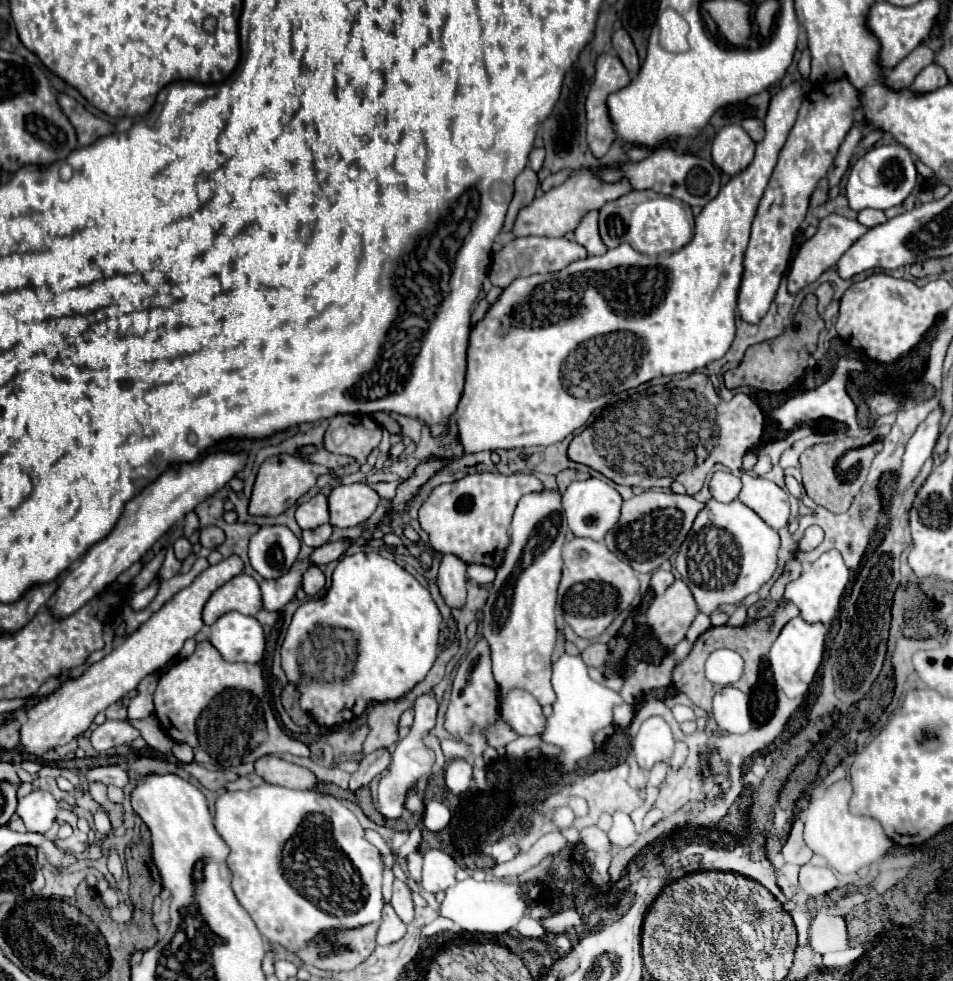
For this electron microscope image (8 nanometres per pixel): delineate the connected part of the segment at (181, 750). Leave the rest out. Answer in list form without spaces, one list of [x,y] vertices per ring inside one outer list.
[[[175,742],[175,744],[173,744],[173,754],[175,754],[175,758],[181,760],[181,762],[193,762],[193,760],[195,760],[193,748],[189,748],[189,744],[179,744],[179,742]]]

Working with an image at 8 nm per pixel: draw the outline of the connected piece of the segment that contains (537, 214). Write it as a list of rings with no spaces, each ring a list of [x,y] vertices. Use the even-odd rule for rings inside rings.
[[[587,168],[577,170],[567,182],[563,182],[557,188],[551,188],[549,192],[537,196],[529,206],[521,208],[517,214],[517,220],[513,224],[513,236],[563,236],[569,230],[575,230],[581,216],[589,210],[599,210],[603,204],[617,200],[619,196],[627,194],[631,186],[623,180],[617,184],[605,184],[597,180]]]

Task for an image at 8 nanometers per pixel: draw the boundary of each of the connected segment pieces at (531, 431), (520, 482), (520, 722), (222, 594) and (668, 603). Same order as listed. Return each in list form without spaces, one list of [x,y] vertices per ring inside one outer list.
[[[801,78],[793,84],[789,84],[787,88],[779,90],[771,98],[769,112],[765,118],[765,138],[757,144],[757,152],[755,152],[753,162],[743,172],[735,174],[719,190],[719,194],[701,210],[701,214],[695,218],[695,234],[693,234],[691,242],[687,246],[683,246],[681,250],[671,252],[669,258],[667,258],[667,254],[659,254],[659,256],[639,254],[629,244],[621,244],[613,250],[607,250],[601,256],[587,256],[585,260],[577,260],[577,262],[569,264],[567,268],[553,272],[553,274],[543,274],[543,276],[535,274],[535,276],[527,276],[527,278],[517,278],[515,282],[511,282],[501,292],[497,302],[493,302],[491,308],[487,310],[485,318],[479,320],[471,328],[471,338],[469,338],[469,348],[467,348],[465,390],[463,390],[461,400],[457,404],[457,410],[455,410],[459,440],[461,440],[465,454],[475,454],[475,452],[483,452],[483,450],[497,450],[497,448],[549,446],[549,444],[561,442],[565,436],[569,436],[577,428],[581,428],[589,420],[593,410],[603,408],[613,396],[617,396],[629,388],[635,388],[643,382],[649,382],[653,378],[659,378],[659,376],[673,376],[673,374],[683,374],[683,372],[691,374],[691,372],[703,368],[705,364],[709,364],[711,360],[719,360],[725,356],[725,352],[729,350],[729,346],[735,338],[735,304],[737,304],[737,290],[739,290],[739,282],[741,282],[741,274],[743,274],[743,256],[745,256],[745,248],[749,242],[749,228],[751,228],[757,204],[763,196],[763,190],[769,182],[769,176],[777,164],[779,150],[783,148],[787,134],[797,120],[797,112],[801,108],[803,98],[805,98],[805,92],[803,92],[803,80]]]
[[[469,474],[457,482],[441,484],[433,488],[431,496],[419,508],[419,524],[429,536],[429,544],[435,552],[453,552],[457,558],[465,560],[465,564],[483,564],[491,568],[499,568],[501,560],[509,548],[509,524],[515,512],[515,506],[521,496],[531,492],[541,492],[543,484],[533,474]]]
[[[511,690],[503,700],[501,714],[507,724],[525,736],[541,736],[545,730],[545,716],[539,702],[525,690]]]
[[[239,574],[225,582],[213,596],[207,600],[203,610],[203,622],[209,626],[225,612],[241,612],[245,616],[253,616],[261,610],[261,592],[255,578],[247,574]]]
[[[675,580],[663,594],[653,598],[645,616],[657,640],[671,650],[685,638],[697,612],[699,610],[689,586],[683,580]]]

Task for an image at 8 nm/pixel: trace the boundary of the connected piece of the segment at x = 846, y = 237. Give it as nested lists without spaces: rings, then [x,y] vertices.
[[[831,214],[827,218],[821,220],[817,232],[813,238],[805,240],[799,248],[799,252],[795,254],[795,260],[789,268],[789,274],[787,274],[787,288],[791,294],[797,294],[801,288],[805,288],[807,284],[815,282],[825,270],[829,270],[831,266],[837,264],[837,260],[841,258],[841,254],[859,238],[867,232],[865,226],[861,226],[857,220],[847,220],[843,216],[837,216],[837,214]]]

